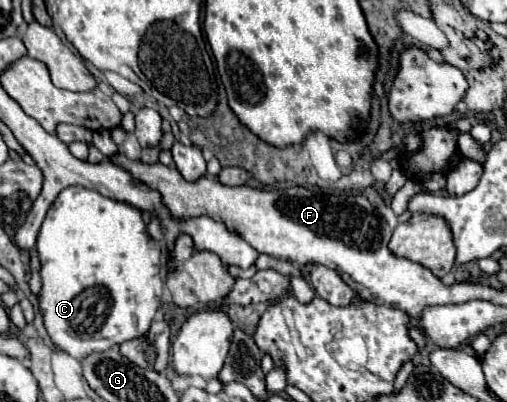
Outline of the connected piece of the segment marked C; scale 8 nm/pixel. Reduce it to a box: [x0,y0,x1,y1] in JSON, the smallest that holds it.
[35,186,165,360]

